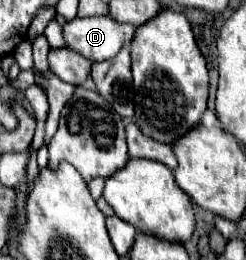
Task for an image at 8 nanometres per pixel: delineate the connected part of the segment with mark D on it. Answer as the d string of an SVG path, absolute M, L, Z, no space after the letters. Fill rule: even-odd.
M75 17L63 27L65 47L89 61L113 59L133 33L131 25L119 25L109 17Z

